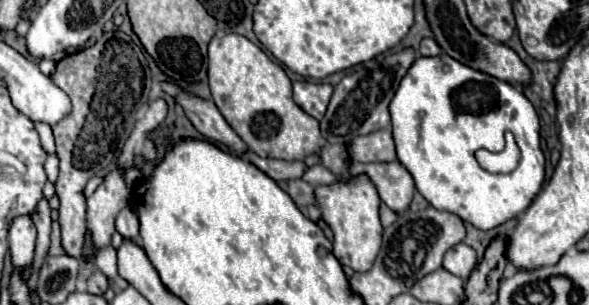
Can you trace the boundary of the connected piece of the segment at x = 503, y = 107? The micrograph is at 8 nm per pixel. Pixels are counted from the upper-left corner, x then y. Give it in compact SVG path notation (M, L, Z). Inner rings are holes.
M442 54L434 58L420 56L408 74L402 78L392 102L392 134L396 142L398 160L412 174L416 182L416 190L428 200L436 210L446 210L460 216L464 222L470 222L478 230L492 230L516 216L520 216L530 202L536 198L544 184L544 154L540 150L540 124L534 106L522 94L522 90L514 88L508 82L486 76L482 72L472 70L456 62L454 58ZM504 134L516 134L516 144L520 148L520 162L516 170L510 174L492 174L486 172L478 160L476 150L500 152L504 146Z

